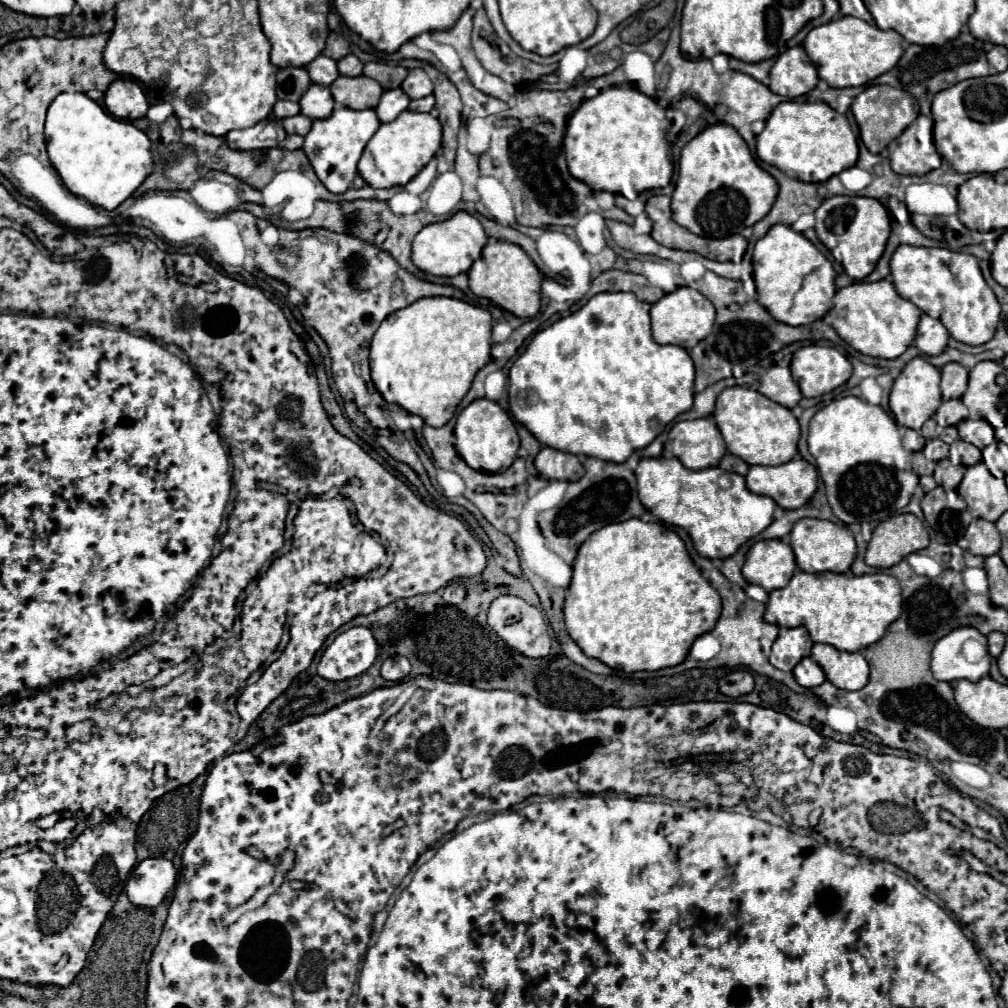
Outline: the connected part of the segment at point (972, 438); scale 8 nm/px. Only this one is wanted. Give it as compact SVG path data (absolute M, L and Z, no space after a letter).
M972 419L960 421L958 423L958 431L960 431L960 439L962 441L972 443L978 449L988 447L994 441L994 429L984 419L978 419L978 421L972 421Z

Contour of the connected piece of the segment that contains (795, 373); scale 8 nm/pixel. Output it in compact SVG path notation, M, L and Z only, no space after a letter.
M800 347L790 363L792 377L798 381L804 397L820 397L846 383L852 375L852 363L834 347Z

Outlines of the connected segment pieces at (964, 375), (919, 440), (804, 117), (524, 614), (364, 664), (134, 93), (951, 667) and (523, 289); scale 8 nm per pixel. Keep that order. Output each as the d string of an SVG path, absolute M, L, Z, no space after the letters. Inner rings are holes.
M946 363L942 369L942 399L960 399L966 391L968 385L968 369L962 367L960 363Z
M908 429L908 431L904 433L902 445L904 445L904 449L906 449L906 451L920 451L920 449L924 447L924 443L926 443L926 439L924 439L918 431Z
M782 101L770 113L764 131L758 135L756 155L792 179L822 183L828 181L828 177L834 177L840 171L856 165L858 143L848 119L825 102Z
M504 595L492 601L490 611L488 611L488 625L498 633L498 637L502 641L506 641L512 649L516 649L518 653L538 659L538 657L546 657L550 653L550 635L548 635L548 625L542 617L542 613L528 605L526 601L522 601L520 597L514 595Z
M352 627L340 633L322 653L318 675L328 681L346 681L362 675L376 659L378 645L368 627Z
M118 77L108 87L108 91L104 95L104 105L114 117L128 119L128 121L140 119L148 111L148 101L146 101L142 89L138 87L136 81L126 79L126 77Z
M958 627L952 633L944 635L936 641L932 649L932 675L938 681L978 681L988 675L990 669L990 655L986 651L986 637L978 633L974 627ZM976 641L976 655L966 655L966 643Z
M490 241L484 249L480 259L476 259L468 271L470 289L478 297L486 297L500 305L502 309L510 311L516 317L530 319L540 311L540 283L542 275L534 261L526 255L526 251L514 243L506 241Z

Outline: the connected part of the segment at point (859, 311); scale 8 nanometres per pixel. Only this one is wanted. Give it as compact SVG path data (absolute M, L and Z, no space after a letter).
M882 279L876 283L852 283L838 289L834 295L834 307L824 315L824 323L834 327L836 333L856 351L870 357L896 359L914 341L920 315L922 311L914 303L896 293L892 281Z

